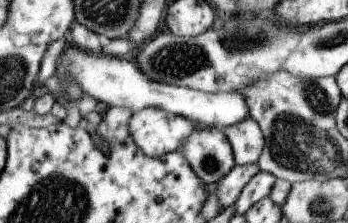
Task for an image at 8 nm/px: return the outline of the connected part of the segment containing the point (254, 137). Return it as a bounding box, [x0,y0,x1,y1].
[223,117,265,165]

